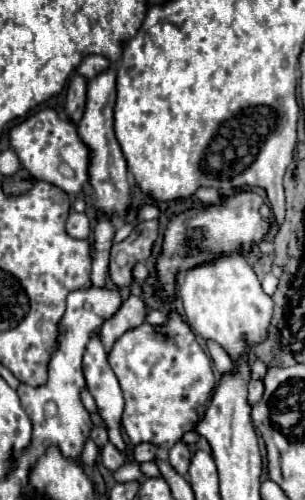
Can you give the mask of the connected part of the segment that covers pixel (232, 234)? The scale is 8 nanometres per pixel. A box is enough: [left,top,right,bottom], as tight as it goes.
[157,191,267,295]

